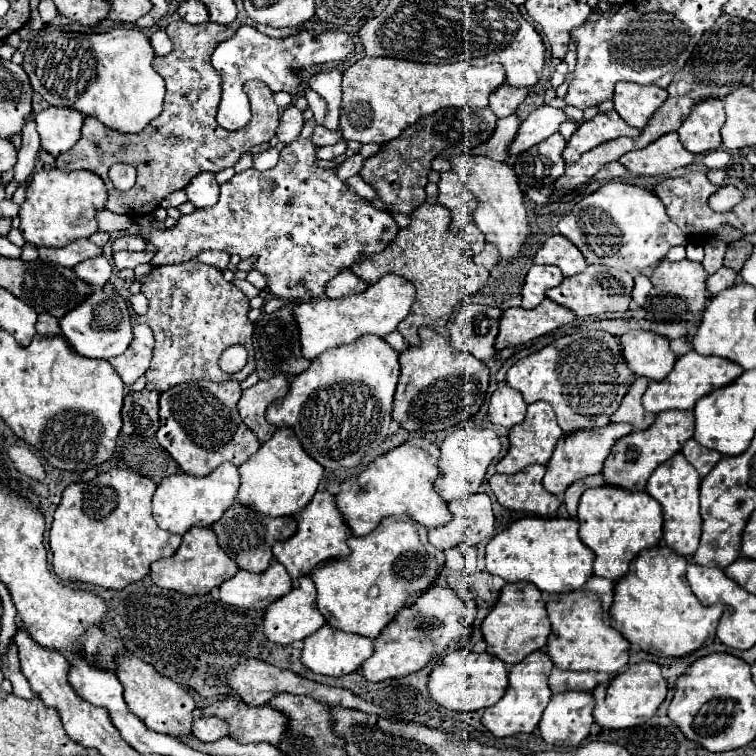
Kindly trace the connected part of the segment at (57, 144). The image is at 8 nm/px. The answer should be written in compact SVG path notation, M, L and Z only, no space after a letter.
M49 106L47 110L35 114L35 120L41 136L41 148L55 158L73 148L81 136L83 114L77 110Z

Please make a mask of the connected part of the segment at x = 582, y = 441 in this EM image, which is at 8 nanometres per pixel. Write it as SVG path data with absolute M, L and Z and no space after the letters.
M607 424L605 428L595 428L595 430L577 430L573 434L563 436L557 446L555 452L551 456L551 460L547 462L547 474L543 478L543 488L551 494L563 494L567 490L569 484L573 484L575 480L589 476L589 474L599 474L603 468L605 458L611 452L611 446L615 444L617 438L621 438L623 434L633 432L631 426L627 424Z

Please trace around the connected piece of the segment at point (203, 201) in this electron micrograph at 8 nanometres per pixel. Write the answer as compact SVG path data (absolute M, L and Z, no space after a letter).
M197 174L185 192L195 208L207 208L219 200L219 182L215 180L215 174Z

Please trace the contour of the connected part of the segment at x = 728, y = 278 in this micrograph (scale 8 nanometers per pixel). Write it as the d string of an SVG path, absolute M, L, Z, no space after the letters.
M723 266L719 272L711 274L711 276L707 278L707 290L711 292L709 296L715 296L715 294L719 294L721 290L731 288L731 286L735 284L735 278L737 278L737 272L731 270L731 268L727 268L727 266Z

